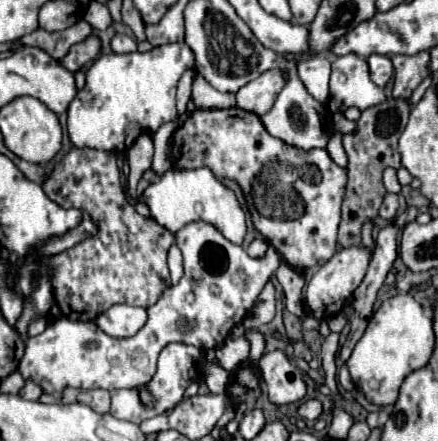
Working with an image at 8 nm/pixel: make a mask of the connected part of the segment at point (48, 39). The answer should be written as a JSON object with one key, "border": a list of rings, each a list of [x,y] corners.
{"border":[[[79,19],[75,25],[59,31],[59,33],[49,33],[45,29],[37,29],[33,33],[25,35],[19,43],[39,47],[45,53],[49,53],[53,59],[63,61],[63,57],[67,55],[71,45],[87,39],[89,35],[91,35],[91,25],[87,21],[83,21],[83,19]]]}

